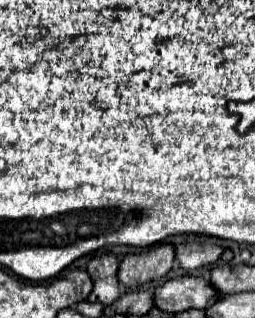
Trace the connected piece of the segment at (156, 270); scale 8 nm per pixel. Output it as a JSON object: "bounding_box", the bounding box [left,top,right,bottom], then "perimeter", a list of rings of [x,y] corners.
{"bounding_box":[119,244,175,286],"perimeter":[[[159,244],[151,246],[147,252],[141,254],[127,254],[119,266],[119,282],[125,286],[139,286],[149,280],[163,278],[175,260],[175,246],[173,244]]]}

